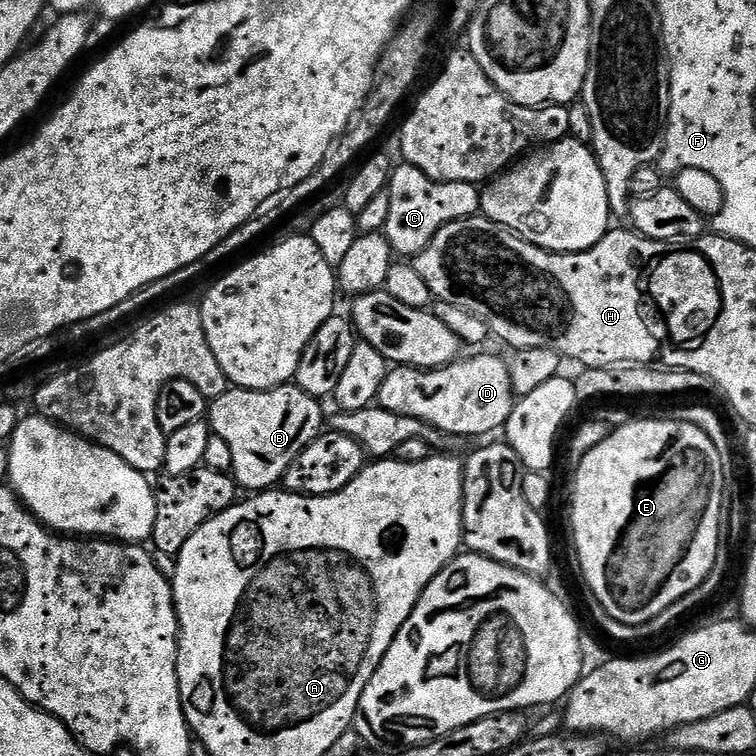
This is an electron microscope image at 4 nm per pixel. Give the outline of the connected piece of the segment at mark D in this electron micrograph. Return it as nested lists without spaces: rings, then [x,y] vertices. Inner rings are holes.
[[[468,356],[457,358],[451,364],[444,364],[441,368],[414,368],[411,366],[396,366],[389,371],[388,376],[382,382],[380,394],[378,397],[379,407],[390,410],[394,414],[402,414],[410,418],[418,418],[422,423],[431,425],[432,428],[437,428],[445,436],[488,436],[491,432],[496,432],[505,427],[510,418],[510,414],[514,409],[514,393],[512,390],[512,373],[510,364],[507,359],[499,360],[496,356]]]

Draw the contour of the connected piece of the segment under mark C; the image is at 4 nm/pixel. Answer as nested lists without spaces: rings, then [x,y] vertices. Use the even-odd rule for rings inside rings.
[[[400,162],[392,169],[387,194],[390,214],[386,217],[383,235],[390,242],[393,253],[400,258],[415,258],[450,222],[465,220],[480,212],[481,189],[466,182],[446,182],[430,178],[418,166]]]

